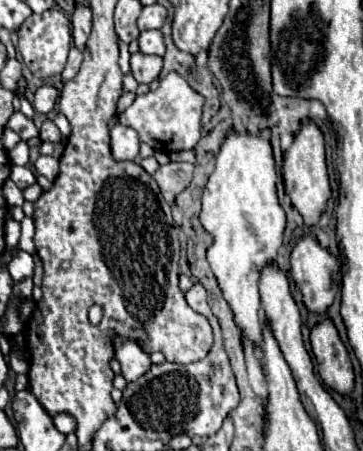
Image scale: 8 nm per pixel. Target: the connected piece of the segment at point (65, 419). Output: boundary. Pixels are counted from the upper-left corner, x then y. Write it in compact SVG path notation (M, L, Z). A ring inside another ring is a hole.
M66 413L56 415L56 417L54 417L54 425L56 425L58 431L62 431L64 435L76 431L76 419L74 419L72 415L66 415Z

